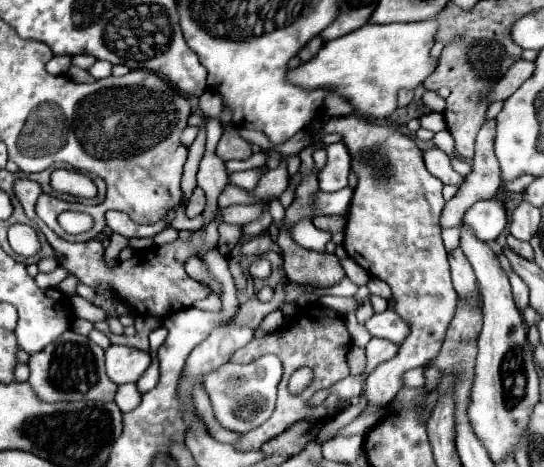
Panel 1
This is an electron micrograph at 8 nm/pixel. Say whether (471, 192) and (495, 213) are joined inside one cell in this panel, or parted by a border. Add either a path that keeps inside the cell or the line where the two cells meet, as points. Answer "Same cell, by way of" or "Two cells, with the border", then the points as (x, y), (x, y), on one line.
Two cells, with the border (462, 225), (463, 215), (468, 208), (482, 200), (500, 198)

